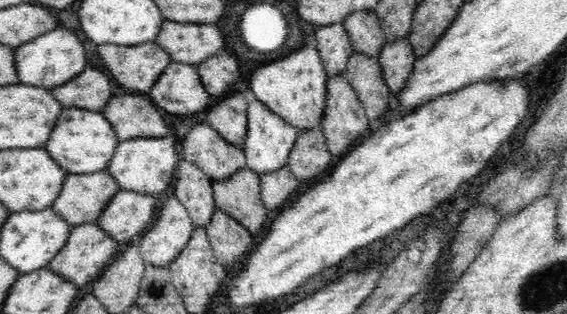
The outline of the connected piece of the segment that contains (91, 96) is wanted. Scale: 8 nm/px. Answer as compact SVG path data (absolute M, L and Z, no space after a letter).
M87 66L73 80L49 88L49 93L64 107L103 111L113 96L113 80L94 67Z

